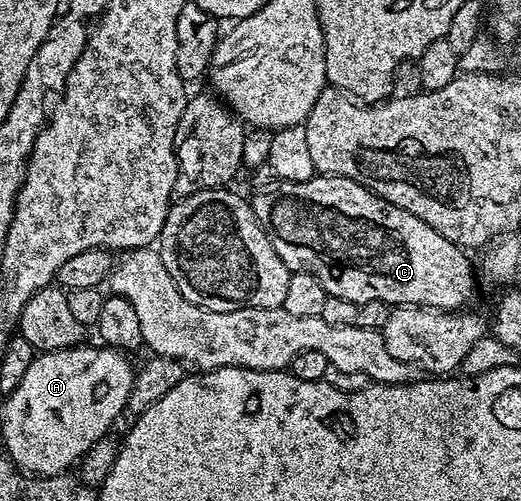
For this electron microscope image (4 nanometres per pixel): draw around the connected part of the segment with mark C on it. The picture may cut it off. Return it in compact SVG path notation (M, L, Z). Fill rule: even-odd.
M314 176L302 182L282 182L274 194L260 201L255 206L257 216L269 231L279 260L291 272L302 270L315 276L328 297L351 300L358 306L367 304L367 300L383 300L391 308L427 306L450 312L468 307L465 305L473 298L475 266L469 263L470 255L447 236L439 236L431 224L423 224L419 216L411 216L411 212L383 200L355 180Z

